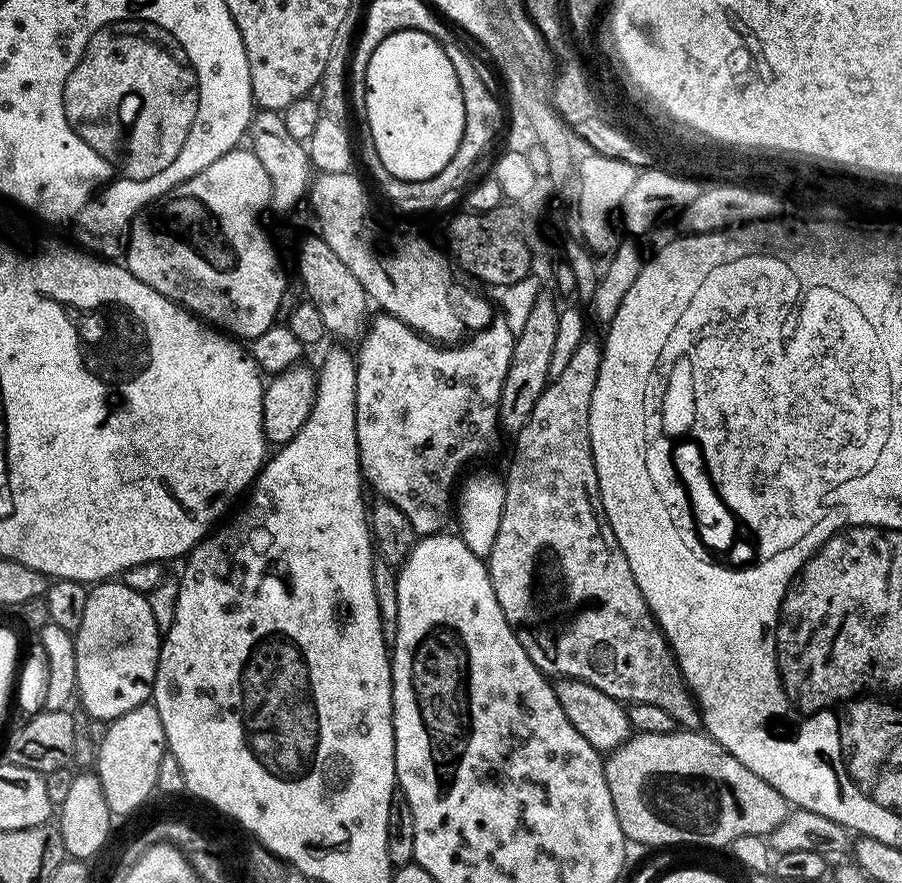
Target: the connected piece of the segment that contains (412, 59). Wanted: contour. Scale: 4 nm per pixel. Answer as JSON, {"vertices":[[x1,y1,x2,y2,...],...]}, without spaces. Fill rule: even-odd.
{"vertices":[[414,30,395,32,380,43,378,50,367,53,366,60,368,60,368,69,364,72,364,112,368,115,368,132,372,135,373,146,376,147,375,159,380,160,382,166,386,166,386,170,390,170,390,174,394,174,403,180,434,178,443,170,446,162,450,162,450,158,454,158,454,154,458,150,458,142,462,142,462,134,464,133,462,90,460,89,460,83,456,77,452,60,449,58,448,53,444,51,444,45,425,32,415,32]]}

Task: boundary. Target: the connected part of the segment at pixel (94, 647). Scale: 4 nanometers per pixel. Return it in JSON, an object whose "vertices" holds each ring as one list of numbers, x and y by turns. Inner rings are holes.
{"vertices":[[101,582,95,585,95,587,89,591,88,597,86,598,86,610,82,613,82,626,74,634,74,639,76,641,76,669,78,670,76,696,78,697,79,707,84,708,92,719,111,722,117,720,122,714,134,710,140,704,149,703,152,695,152,687,154,686,154,678,156,677,158,658,160,657,162,633,159,626,154,622,154,613,150,611,150,602,145,593,139,592,138,590,130,590,130,586,126,586,122,582]]}

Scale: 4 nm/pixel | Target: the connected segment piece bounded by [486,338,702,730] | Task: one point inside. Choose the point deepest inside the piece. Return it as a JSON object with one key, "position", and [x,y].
{"position":[566,589]}

